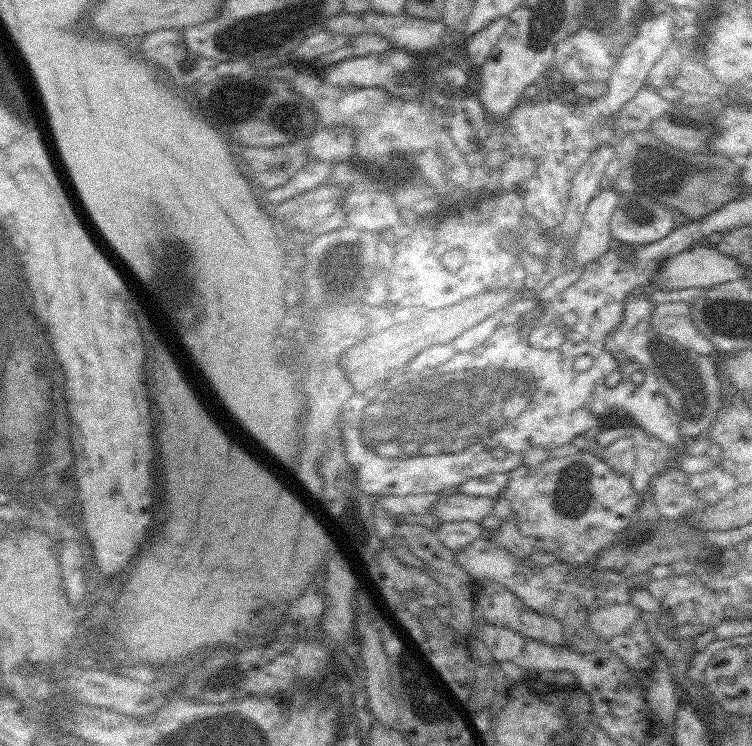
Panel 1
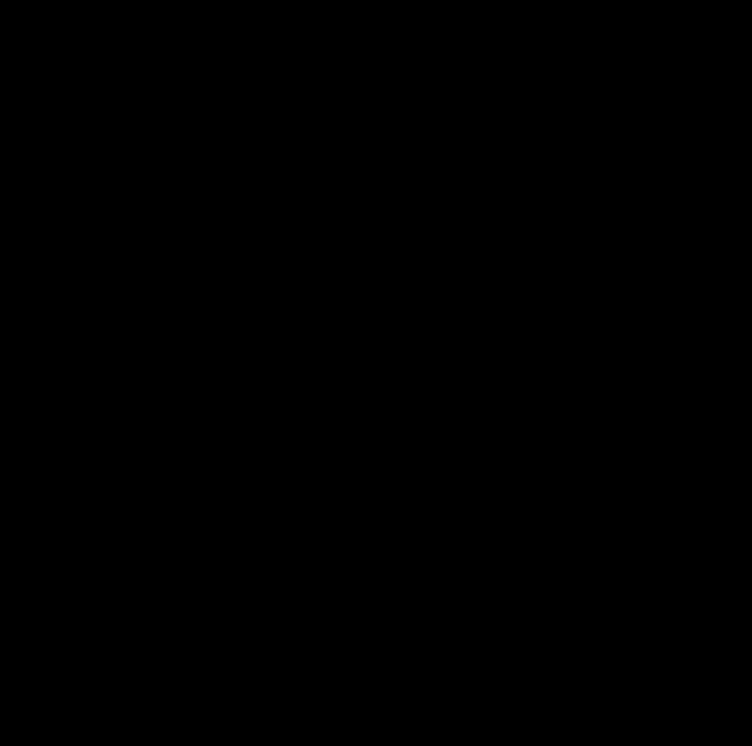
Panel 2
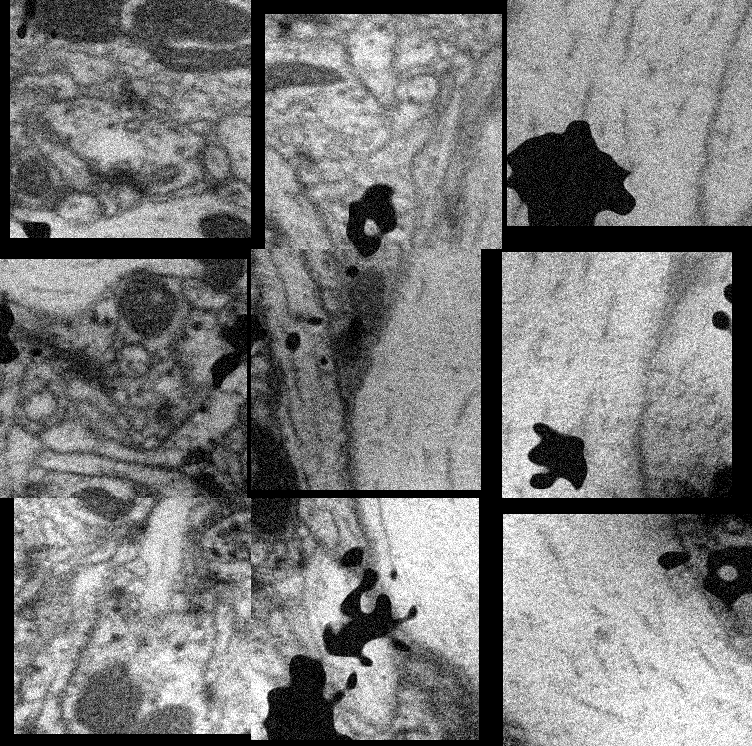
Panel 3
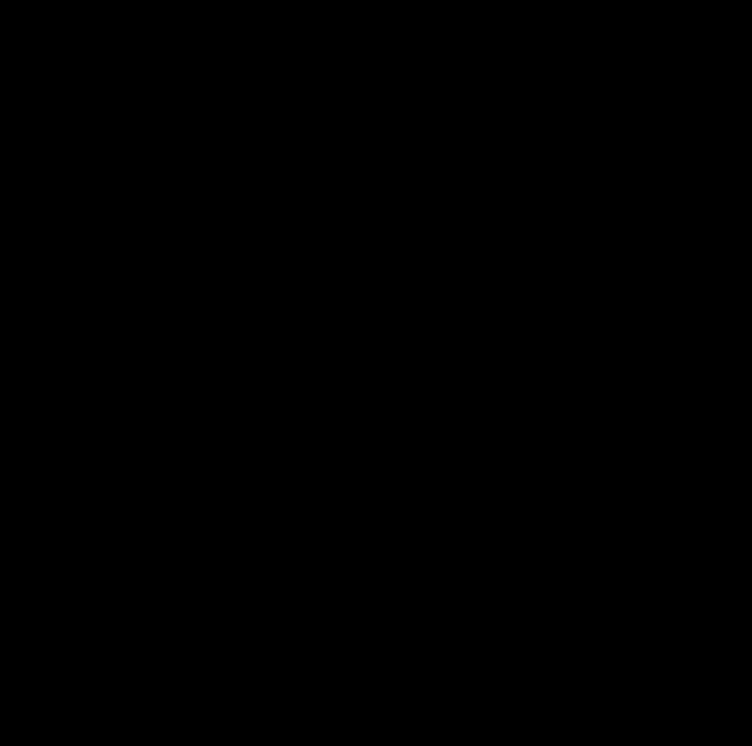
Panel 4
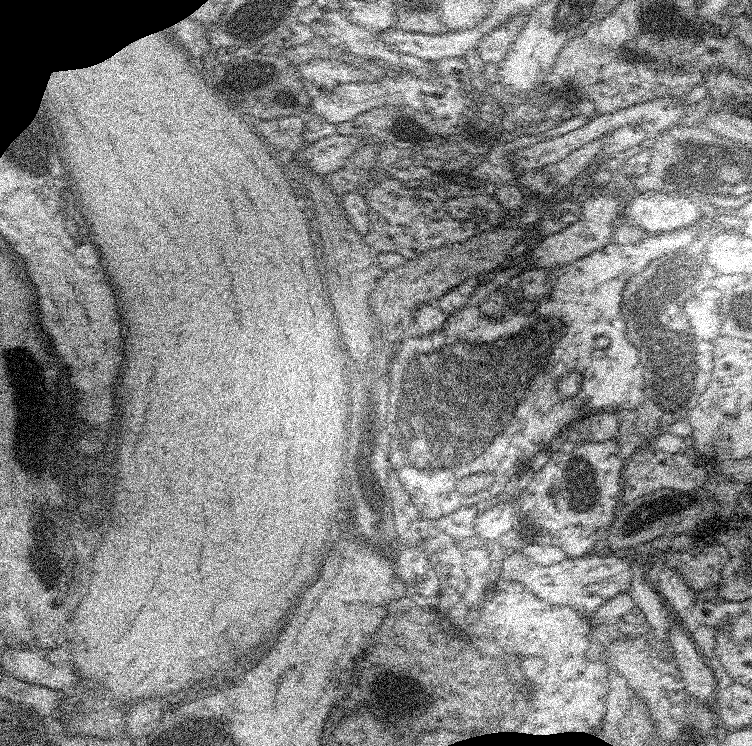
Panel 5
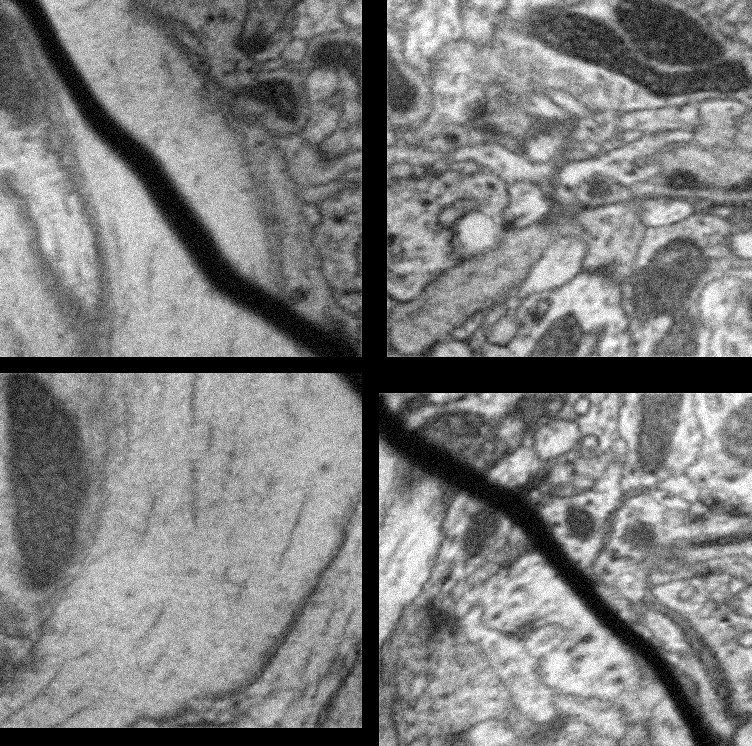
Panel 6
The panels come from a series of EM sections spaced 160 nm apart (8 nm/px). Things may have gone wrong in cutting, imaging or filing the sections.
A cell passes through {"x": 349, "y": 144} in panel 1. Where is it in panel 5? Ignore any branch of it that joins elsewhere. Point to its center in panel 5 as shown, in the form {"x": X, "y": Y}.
{"x": 442, "y": 98}

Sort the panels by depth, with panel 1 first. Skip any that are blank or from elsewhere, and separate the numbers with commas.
1, 5, 6, 3

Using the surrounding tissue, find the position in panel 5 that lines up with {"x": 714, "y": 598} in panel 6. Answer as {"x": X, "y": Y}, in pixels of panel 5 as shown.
{"x": 711, "y": 574}

